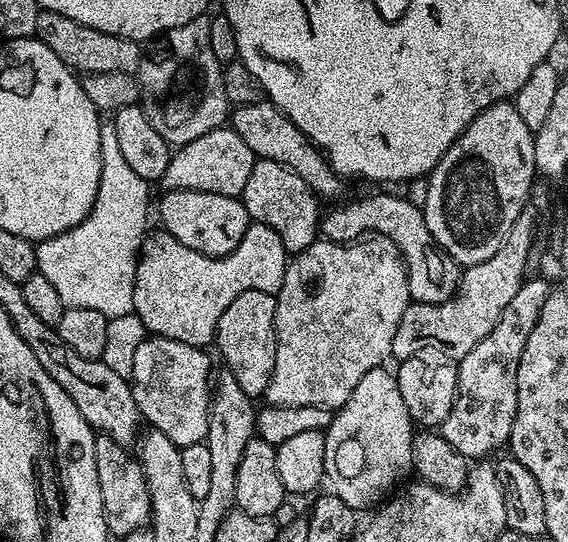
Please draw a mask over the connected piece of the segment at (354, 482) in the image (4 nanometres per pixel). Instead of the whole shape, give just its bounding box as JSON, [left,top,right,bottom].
[324,366,416,513]

